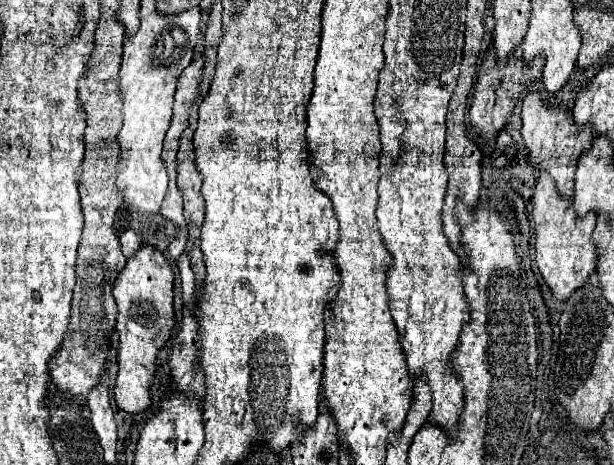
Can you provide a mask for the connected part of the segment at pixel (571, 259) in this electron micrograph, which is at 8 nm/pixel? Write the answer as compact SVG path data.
M540 172L534 188L534 228L536 228L536 264L550 286L554 298L566 300L576 288L584 286L590 274L596 268L594 258L596 242L592 240L592 232L596 226L596 214L586 214L586 218L578 218L574 212L572 200L562 198L554 186L554 180Z

